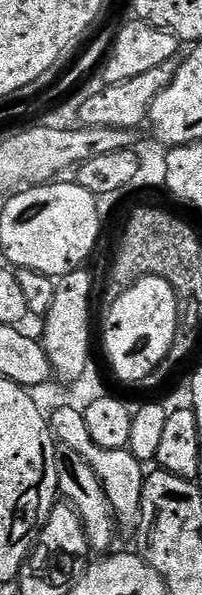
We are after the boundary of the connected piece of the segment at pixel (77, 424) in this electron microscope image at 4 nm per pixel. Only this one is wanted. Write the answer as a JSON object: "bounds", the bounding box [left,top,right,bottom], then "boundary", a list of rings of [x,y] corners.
{"bounds":[48,407,146,520],"boundary":[[[58,407],[54,412],[49,412],[48,422],[55,440],[61,446],[80,453],[80,457],[84,457],[84,461],[88,461],[88,465],[94,470],[96,477],[102,483],[102,489],[106,494],[111,512],[119,520],[137,520],[142,509],[142,490],[146,484],[144,465],[141,461],[129,449],[104,449],[98,447],[92,441],[92,435],[88,433],[85,414],[79,408],[77,411],[74,407]]]}

